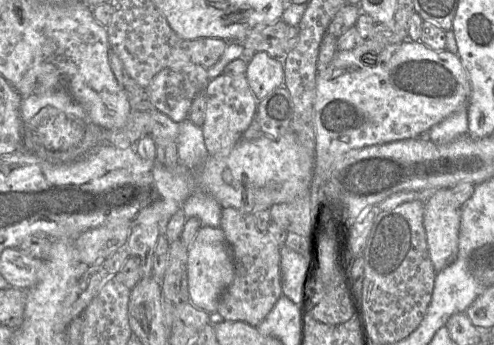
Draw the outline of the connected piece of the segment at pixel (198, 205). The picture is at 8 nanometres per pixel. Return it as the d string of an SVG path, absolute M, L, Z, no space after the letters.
M195 190L182 209L187 218L197 217L202 226L220 227L222 207L206 190Z

